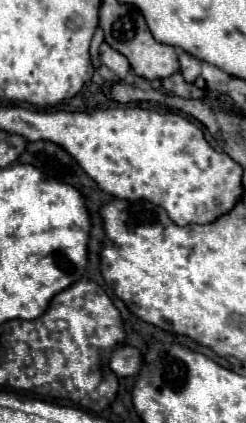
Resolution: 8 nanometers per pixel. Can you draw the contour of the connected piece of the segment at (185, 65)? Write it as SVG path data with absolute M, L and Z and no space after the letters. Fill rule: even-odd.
M178 49L178 61L180 61L180 73L188 83L194 83L194 79L200 75L200 61L186 51Z

